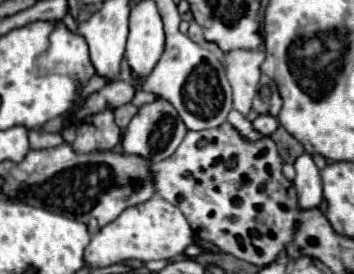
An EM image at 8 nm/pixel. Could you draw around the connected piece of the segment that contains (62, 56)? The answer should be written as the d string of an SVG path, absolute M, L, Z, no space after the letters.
M57 23L53 33L49 35L49 49L37 59L37 63L45 71L51 71L57 63L61 63L65 71L77 79L79 85L95 73L83 35L71 33L63 23Z

